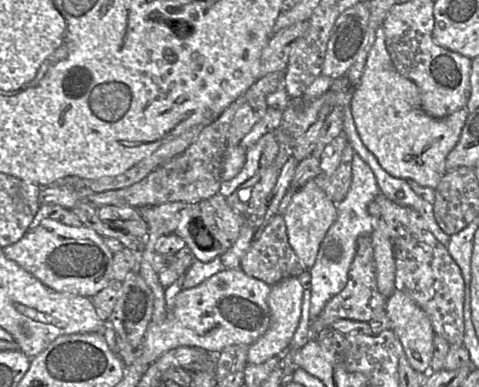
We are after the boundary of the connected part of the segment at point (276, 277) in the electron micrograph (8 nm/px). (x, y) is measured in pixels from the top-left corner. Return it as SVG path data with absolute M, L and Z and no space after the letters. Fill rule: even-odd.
M275 214L260 237L250 246L240 268L251 277L274 286L306 269L289 244L283 214Z

